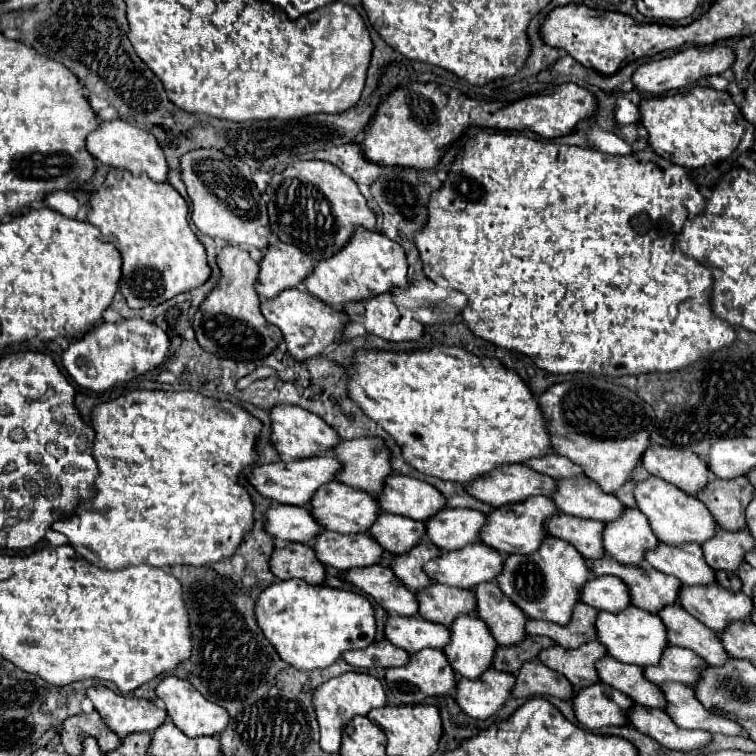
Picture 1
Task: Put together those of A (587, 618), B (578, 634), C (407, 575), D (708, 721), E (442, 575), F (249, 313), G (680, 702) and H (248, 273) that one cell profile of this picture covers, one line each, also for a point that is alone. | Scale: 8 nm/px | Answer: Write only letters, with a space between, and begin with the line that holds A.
A B
C
D G
E
F H

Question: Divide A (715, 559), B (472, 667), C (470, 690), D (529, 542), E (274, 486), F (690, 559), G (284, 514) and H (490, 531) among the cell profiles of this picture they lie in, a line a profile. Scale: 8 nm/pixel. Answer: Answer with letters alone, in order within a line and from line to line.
A
B
C
D H
E
F
G

